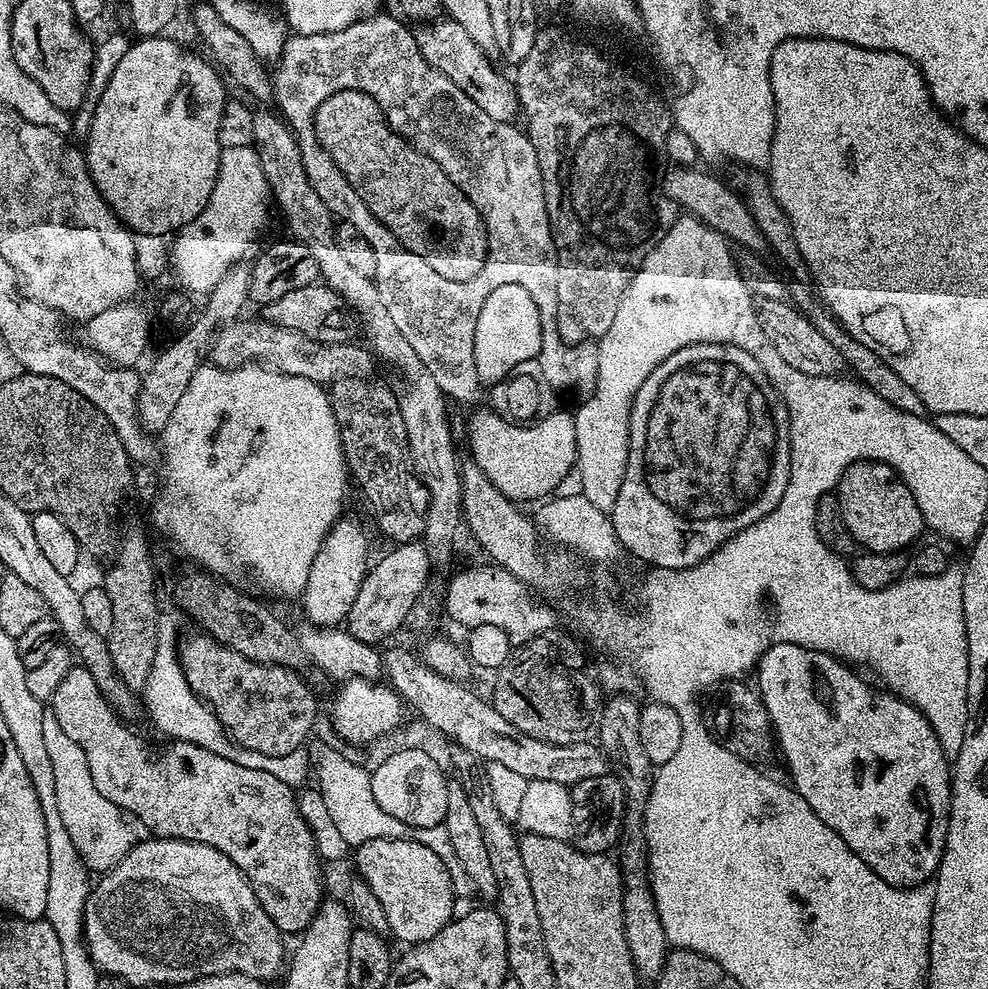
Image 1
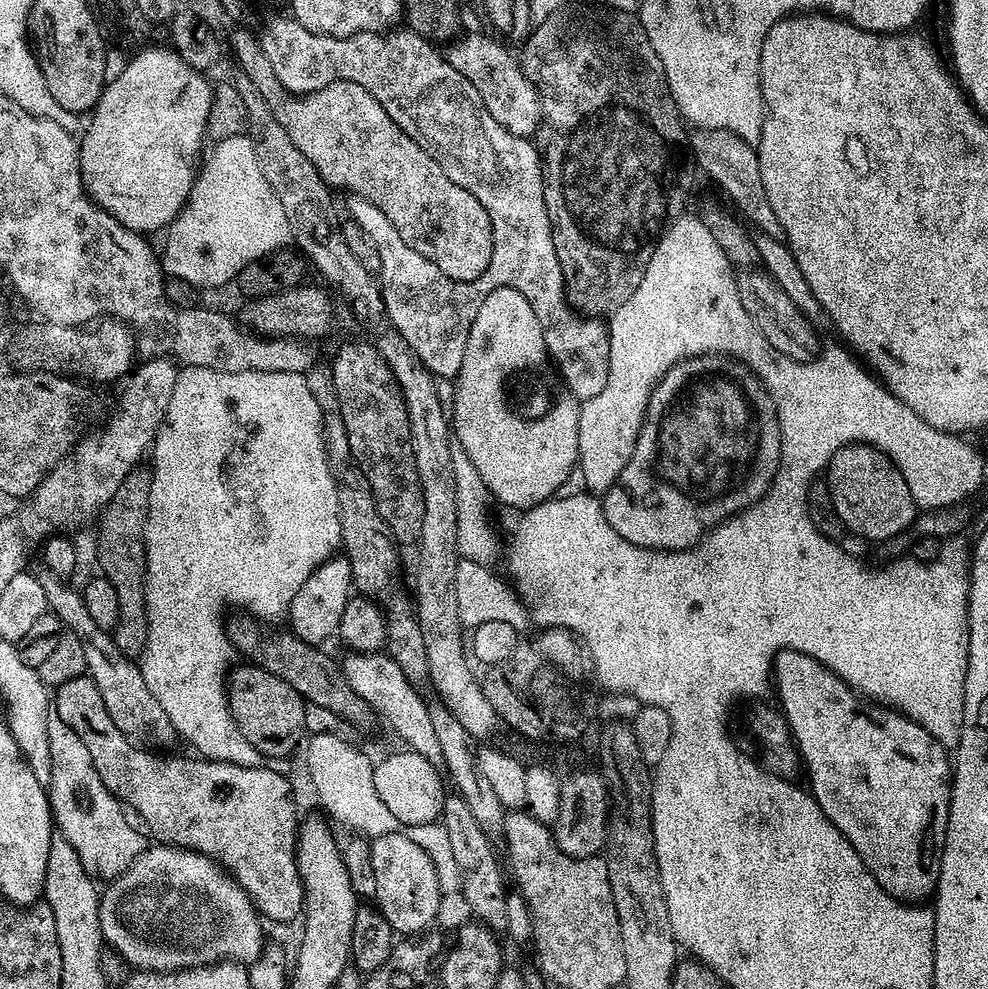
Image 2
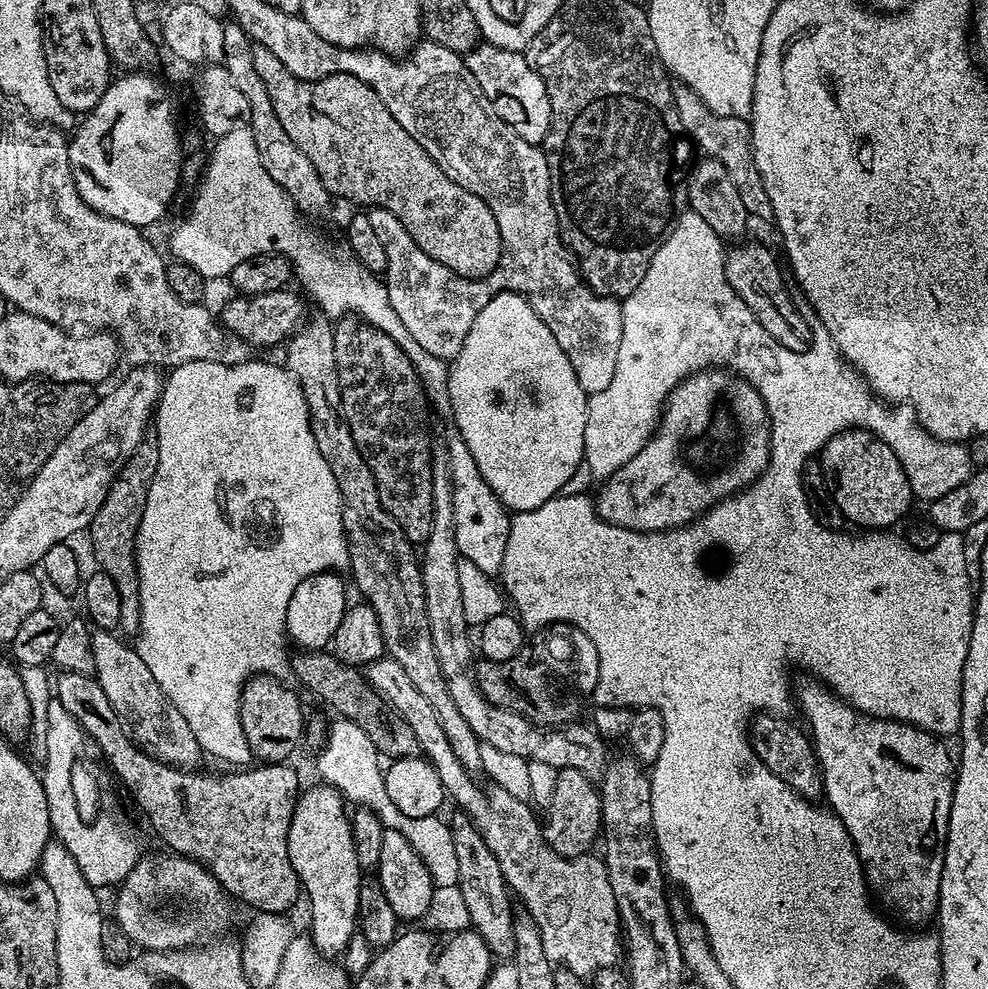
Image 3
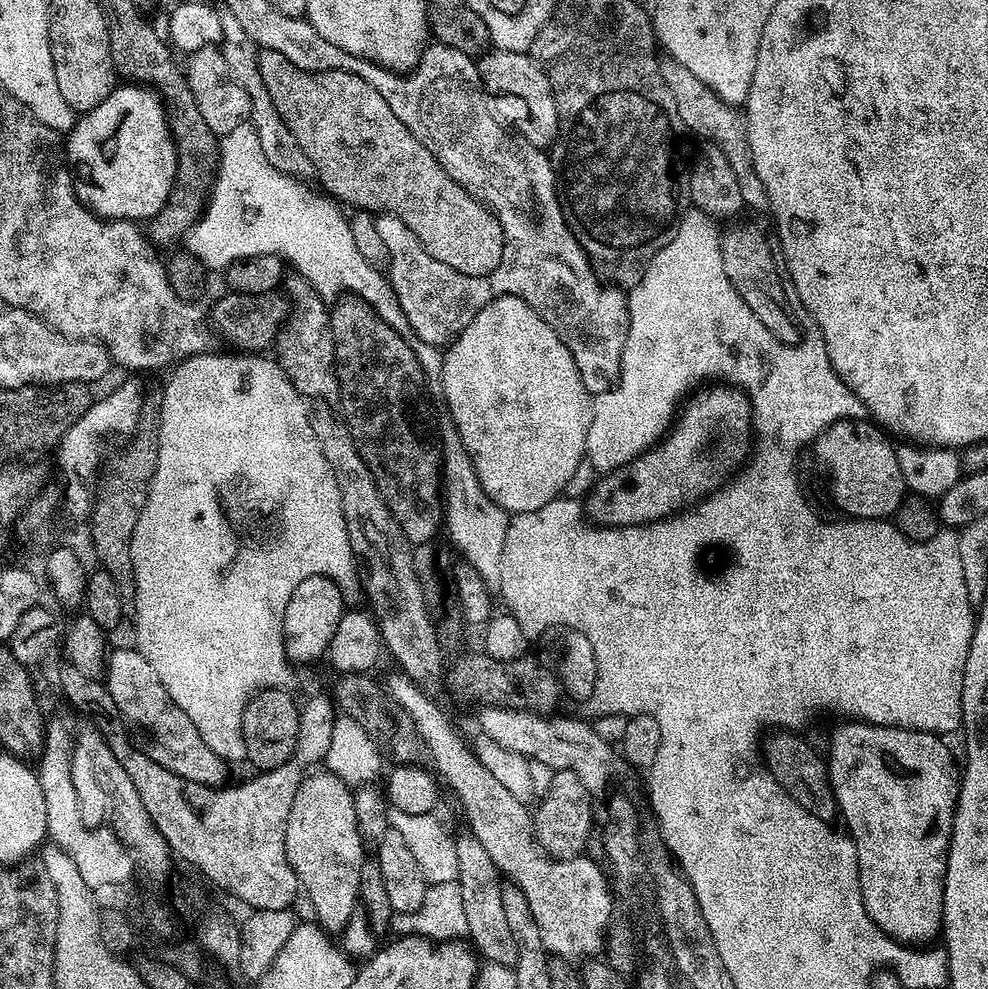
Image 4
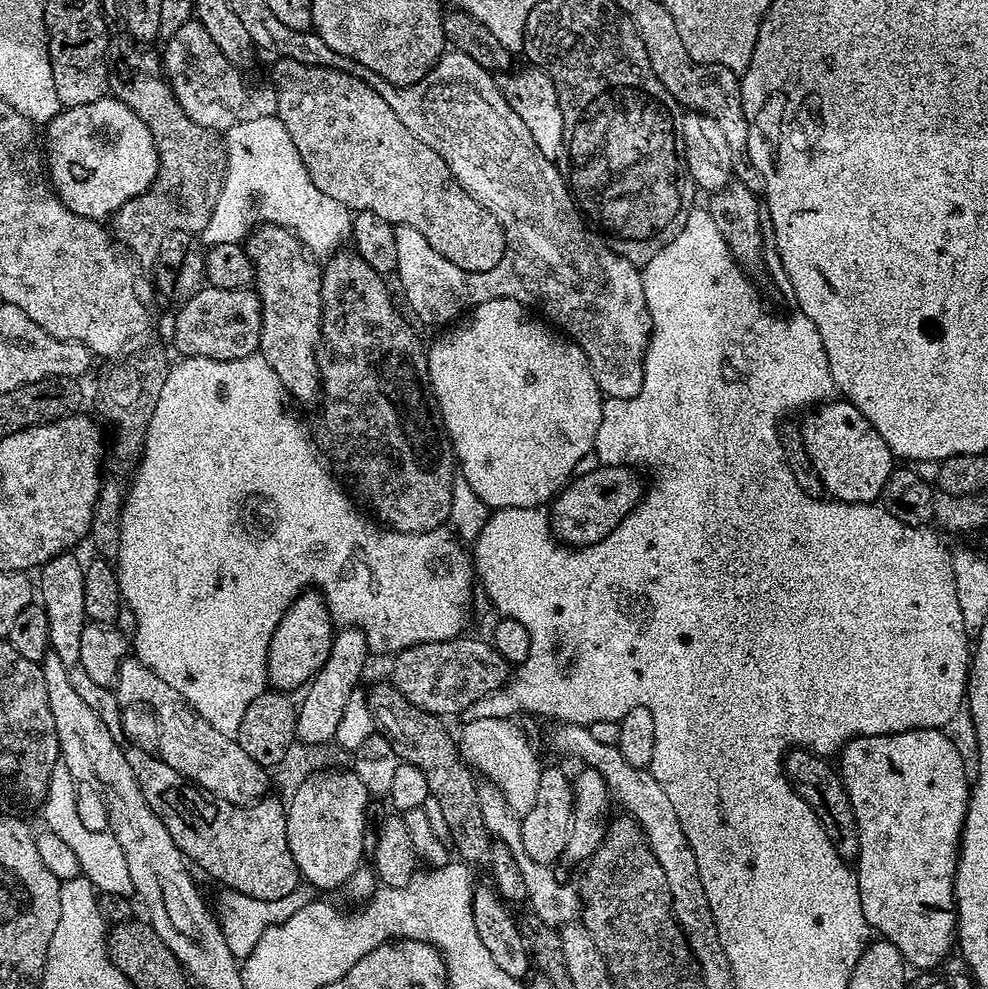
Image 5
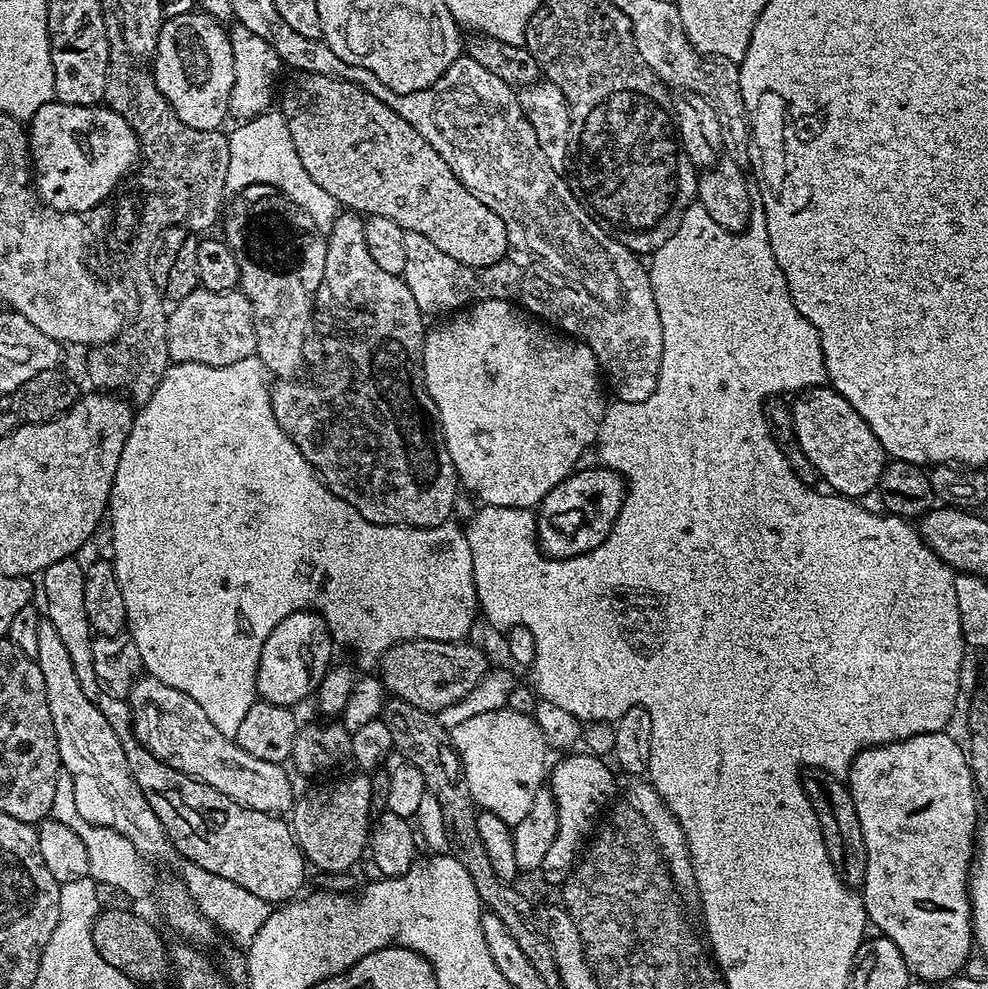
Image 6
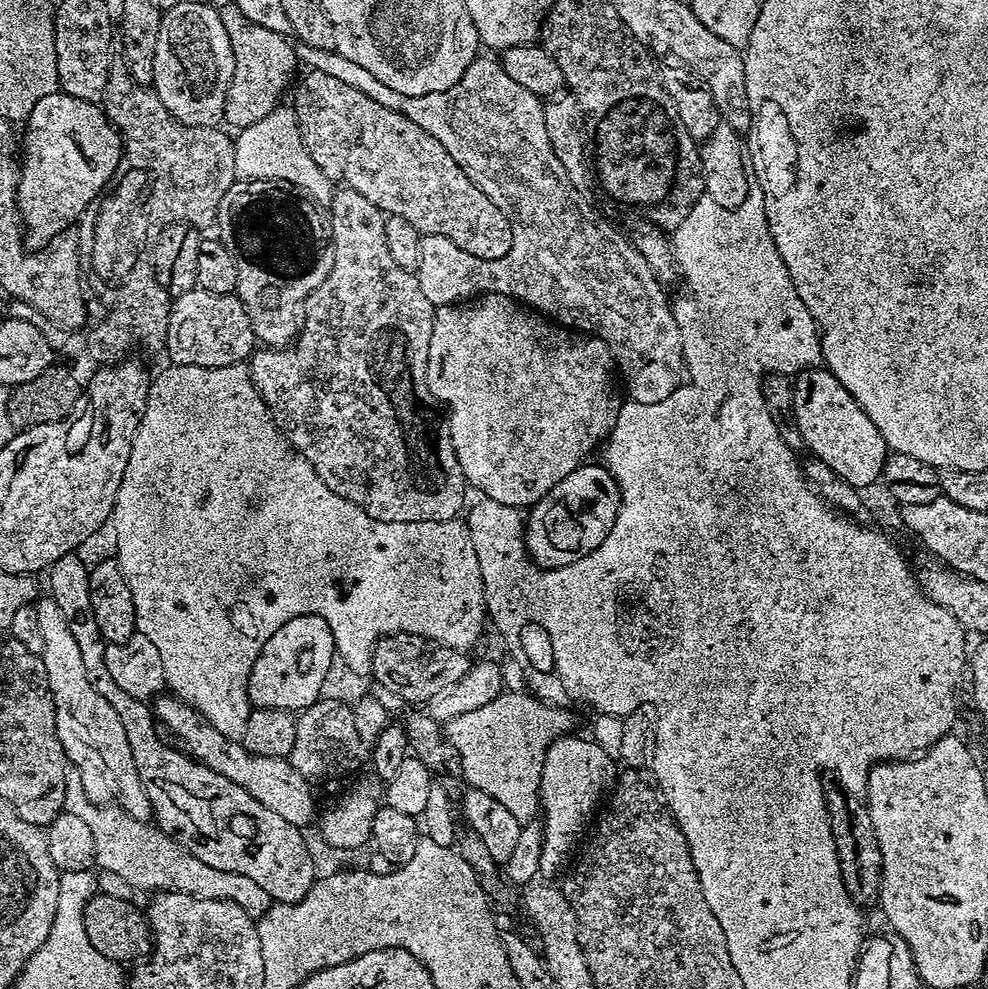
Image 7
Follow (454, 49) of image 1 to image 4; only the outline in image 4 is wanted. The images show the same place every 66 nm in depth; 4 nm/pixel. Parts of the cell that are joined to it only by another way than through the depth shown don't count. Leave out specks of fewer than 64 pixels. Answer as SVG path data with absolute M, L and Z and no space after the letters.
M489 50L484 56L479 57L478 67L485 93L495 103L496 100L500 103L499 115L515 129L523 140L530 142L535 148L551 149L551 144L553 147L558 140L556 103L548 75L540 67L540 63L533 60L528 52Z

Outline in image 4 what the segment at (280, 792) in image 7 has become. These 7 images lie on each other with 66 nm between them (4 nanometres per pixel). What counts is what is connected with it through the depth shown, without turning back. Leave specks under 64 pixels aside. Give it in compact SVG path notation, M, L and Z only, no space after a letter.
M135 647L120 648L106 660L106 687L114 706L118 706L120 719L124 721L131 739L158 766L178 774L195 784L220 786L225 783L228 768L225 757L216 752L202 733L186 718L186 714L170 698L162 678L154 674L150 662Z

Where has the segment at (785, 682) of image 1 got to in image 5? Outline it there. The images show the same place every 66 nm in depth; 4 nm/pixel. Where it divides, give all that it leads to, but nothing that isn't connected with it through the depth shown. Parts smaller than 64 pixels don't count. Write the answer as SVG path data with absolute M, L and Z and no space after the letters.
M915 728L905 732L891 732L885 736L856 736L844 745L839 753L838 771L840 780L844 784L846 794L850 798L850 806L854 810L856 825L860 831L860 855L854 861L854 871L858 890L862 898L862 914L866 918L869 929L879 934L889 944L899 950L901 956L916 970L936 970L940 963L948 956L948 951L953 951L956 940L956 914L954 911L954 897L956 895L956 861L960 851L960 835L964 829L964 819L968 809L970 795L970 772L964 769L964 756L960 748L947 736L947 731L938 728Z

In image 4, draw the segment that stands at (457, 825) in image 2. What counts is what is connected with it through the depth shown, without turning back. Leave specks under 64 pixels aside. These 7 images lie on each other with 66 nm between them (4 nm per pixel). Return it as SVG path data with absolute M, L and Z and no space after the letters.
M470 835L455 839L458 868L455 883L460 886L462 894L462 911L466 913L467 939L485 957L489 964L515 965L518 958L518 942L514 942L514 934L510 934L510 925L506 922L502 907L502 886L504 880L500 867L486 854L482 842Z

